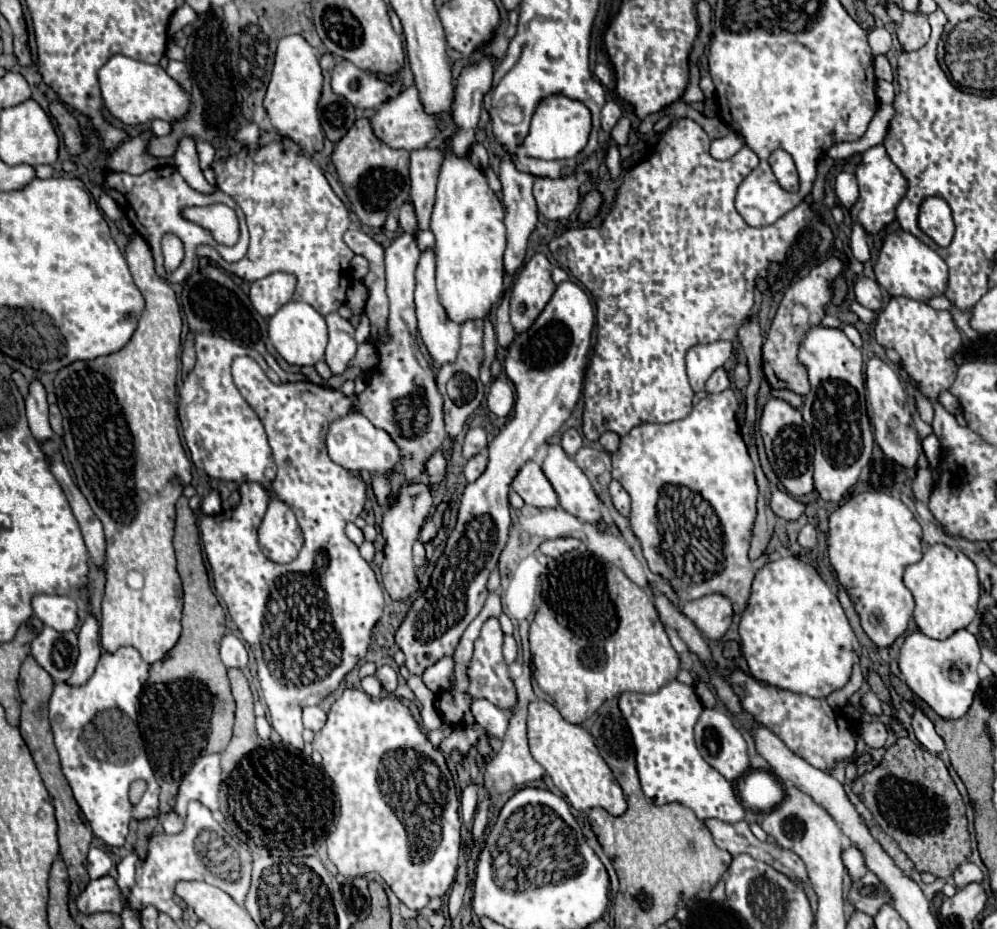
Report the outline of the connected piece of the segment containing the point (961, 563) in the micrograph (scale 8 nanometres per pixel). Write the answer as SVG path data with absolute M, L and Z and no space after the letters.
M946 545L928 547L918 563L906 567L904 583L914 595L914 621L924 635L932 639L948 639L952 633L966 629L972 623L978 607L980 585L974 563L962 551L954 551Z

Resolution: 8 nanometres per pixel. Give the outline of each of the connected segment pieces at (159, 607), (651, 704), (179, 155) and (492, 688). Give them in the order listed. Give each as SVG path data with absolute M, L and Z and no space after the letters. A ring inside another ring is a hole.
M134 235L132 241L128 243L128 247L126 247L126 261L130 265L130 271L132 271L136 287L142 291L142 295L146 299L146 309L142 313L142 319L138 323L136 333L132 335L132 339L128 341L126 347L122 347L120 351L116 351L112 355L98 357L98 359L92 359L92 361L76 361L76 363L60 369L56 379L54 379L54 387L56 387L58 407L60 407L62 417L64 417L64 445L66 445L66 451L68 451L70 467L74 471L74 479L76 479L80 491L84 493L84 497L88 499L92 511L102 521L104 535L106 535L106 545L108 545L108 549L106 549L106 593L104 593L104 599L102 599L102 619L100 619L100 643L102 643L104 651L108 651L108 653L114 653L120 647L132 645L132 647L136 647L140 651L142 659L148 665L152 665L152 663L164 659L164 655L176 645L176 641L180 637L180 617L182 617L182 583L180 583L180 575L176 571L176 557L174 557L174 549L172 549L172 537L174 537L174 519L176 519L174 507L176 507L176 501L182 495L182 489L186 485L190 485L190 481L192 481L192 473L190 473L192 463L188 461L188 457L186 457L186 453L182 449L180 435L178 435L178 417L176 417L176 377L178 377L178 355L182 353L180 331L182 331L183 323L176 295L168 287L168 283L156 275L152 251L150 251L148 243L140 235ZM130 571L142 573L142 577L144 577L142 589L130 589L128 587L126 575Z
M672 681L652 695L622 693L620 711L632 731L638 775L642 791L650 803L682 803L690 807L700 821L718 819L724 823L738 823L744 819L744 807L736 797L732 783L714 771L696 749L692 731L704 705L694 693L694 687Z
M184 137L184 139L180 141L178 151L176 151L176 155L174 155L174 165L176 165L178 173L186 179L186 183L188 183L192 189L196 189L196 191L200 191L200 193L206 193L206 195L208 195L210 191L214 191L214 187L204 179L202 169L198 167L198 155L196 155L196 143L194 143L194 139Z
M488 619L480 631L480 637L474 641L474 655L470 659L470 667L466 673L470 679L470 697L472 699L488 699L500 709L514 711L518 697L514 691L514 683L508 675L508 663L502 657L502 637L504 635L502 635L498 619Z

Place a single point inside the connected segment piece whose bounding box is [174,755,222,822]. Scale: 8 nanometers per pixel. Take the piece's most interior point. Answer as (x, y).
(202, 784)

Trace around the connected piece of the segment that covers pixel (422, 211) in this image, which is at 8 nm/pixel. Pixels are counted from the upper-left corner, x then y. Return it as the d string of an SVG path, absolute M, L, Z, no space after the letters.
M424 147L424 149L418 149L412 153L410 199L416 209L420 229L430 227L430 213L434 207L434 193L436 193L438 171L440 171L442 159L444 159L442 147L436 147L436 149Z

